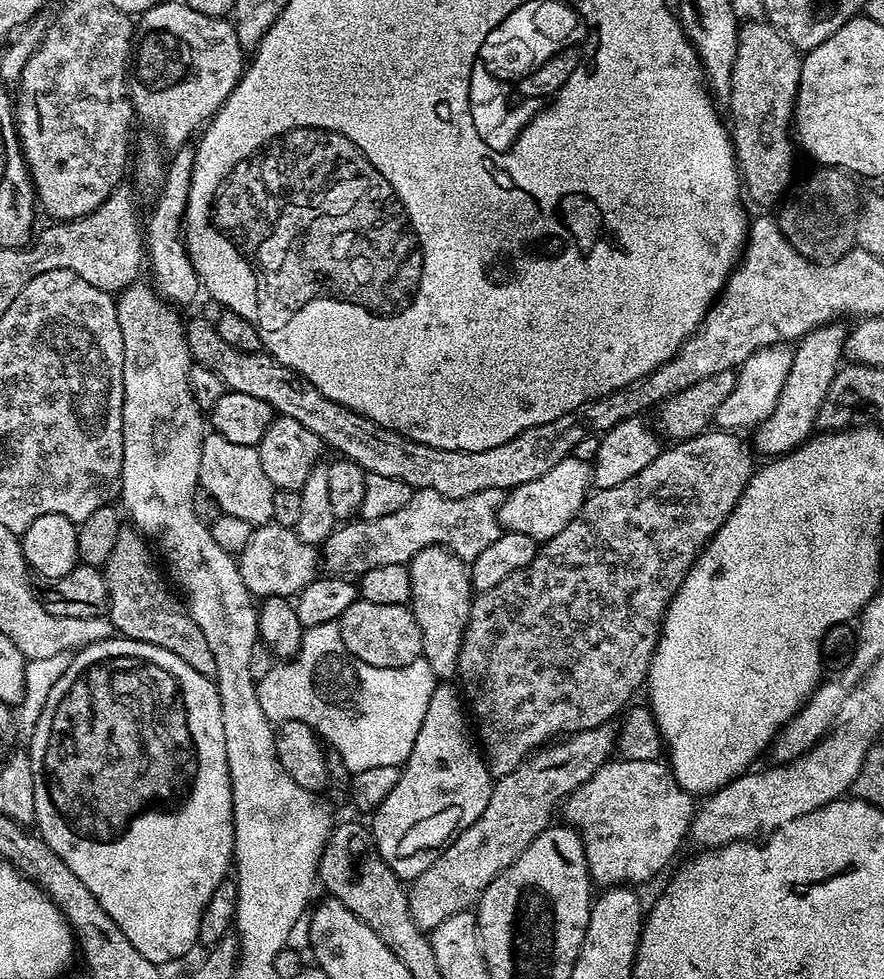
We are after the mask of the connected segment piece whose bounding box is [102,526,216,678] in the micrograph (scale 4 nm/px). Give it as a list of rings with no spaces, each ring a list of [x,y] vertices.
[[[121,527],[118,542],[114,542],[114,550],[110,550],[110,558],[106,558],[102,566],[108,591],[106,618],[121,637],[162,646],[162,650],[178,654],[178,658],[182,658],[186,666],[198,670],[198,674],[215,677],[214,653],[210,650],[210,642],[206,642],[206,634],[198,630],[198,622],[189,614],[185,601],[164,585],[165,573],[151,551],[149,541],[135,528]]]

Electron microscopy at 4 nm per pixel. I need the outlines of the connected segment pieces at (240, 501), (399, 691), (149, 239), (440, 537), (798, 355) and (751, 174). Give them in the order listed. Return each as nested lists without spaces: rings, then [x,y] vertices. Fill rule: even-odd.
[[[215,430],[209,431],[202,442],[202,462],[200,463],[199,487],[204,488],[218,502],[221,513],[234,518],[242,518],[242,522],[250,522],[253,526],[269,523],[274,514],[274,494],[270,478],[266,478],[266,470],[262,470],[260,449],[256,446],[238,446],[238,442],[230,442],[230,438],[222,438]]]
[[[331,620],[304,629],[296,655],[277,663],[266,678],[258,681],[256,697],[262,706],[262,714],[266,714],[273,725],[279,726],[291,720],[308,724],[331,751],[333,748],[340,755],[341,762],[348,767],[347,771],[354,773],[370,766],[403,765],[418,738],[437,680],[430,670],[430,662],[423,658],[401,668],[379,668],[362,662],[362,658],[346,650],[339,623]]]
[[[185,146],[171,153],[172,161],[167,161],[166,171],[159,185],[160,194],[156,206],[146,220],[146,264],[152,267],[151,283],[157,292],[173,306],[188,304],[196,295],[201,295],[200,275],[194,270],[188,247],[184,245],[184,215],[186,198],[190,198],[190,178],[194,170],[195,151]]]
[[[418,488],[394,514],[386,518],[363,518],[344,522],[324,539],[322,545],[322,568],[328,574],[359,574],[374,570],[374,566],[394,566],[407,564],[423,548],[437,546],[448,548],[465,562],[471,562],[502,535],[500,520],[496,511],[500,508],[501,489],[491,488],[466,498],[446,498],[438,490]]]
[[[840,322],[823,324],[821,328],[800,337],[792,354],[790,374],[786,374],[786,386],[782,386],[782,394],[778,394],[776,409],[751,433],[751,447],[759,455],[761,452],[764,458],[779,458],[813,435],[826,390],[830,390],[830,382],[840,371],[845,359],[844,340],[848,337],[849,329],[842,325]]]
[[[752,18],[741,23],[736,38],[736,57],[730,82],[732,93],[726,98],[732,111],[732,150],[736,154],[747,195],[749,192],[760,204],[779,205],[794,184],[792,171],[796,168],[798,148],[794,143],[793,124],[796,95],[800,89],[802,52],[764,18]]]

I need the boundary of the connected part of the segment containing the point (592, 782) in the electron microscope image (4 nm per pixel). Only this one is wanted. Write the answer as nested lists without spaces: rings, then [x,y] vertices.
[[[613,758],[601,766],[586,782],[582,782],[582,786],[578,786],[578,790],[574,790],[566,797],[562,805],[562,813],[564,812],[563,823],[567,827],[575,828],[576,833],[582,838],[582,846],[584,847],[586,862],[588,863],[588,874],[592,878],[593,885],[599,886],[604,890],[613,886],[640,886],[636,884],[644,884],[647,880],[654,879],[675,858],[676,851],[680,848],[680,843],[686,840],[692,827],[692,818],[694,815],[694,803],[692,804],[692,800],[694,800],[693,793],[686,791],[677,782],[671,767],[667,763],[660,760],[625,760],[623,758]]]

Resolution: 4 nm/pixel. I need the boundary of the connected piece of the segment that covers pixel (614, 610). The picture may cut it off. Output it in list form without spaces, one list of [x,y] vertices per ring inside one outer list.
[[[709,430],[703,432],[701,436],[673,443],[668,446],[672,448],[665,447],[661,450],[658,458],[650,462],[650,466],[638,470],[634,478],[626,478],[626,482],[618,486],[596,488],[585,500],[573,520],[565,528],[558,530],[554,538],[543,541],[537,547],[536,557],[534,562],[530,562],[530,566],[522,566],[514,570],[514,574],[502,578],[502,582],[498,582],[494,590],[486,590],[473,599],[456,666],[458,680],[464,683],[463,695],[466,700],[468,695],[467,703],[470,705],[471,715],[474,720],[476,715],[476,720],[480,723],[480,736],[484,739],[482,752],[486,757],[489,776],[499,778],[510,774],[510,770],[517,768],[533,752],[557,738],[609,723],[613,719],[611,716],[621,715],[622,709],[629,703],[627,700],[639,688],[641,691],[642,685],[648,679],[648,668],[652,665],[656,643],[660,641],[660,625],[668,604],[674,598],[678,586],[682,586],[688,571],[692,569],[692,563],[700,557],[700,552],[712,539],[712,535],[724,525],[726,518],[734,510],[738,498],[742,498],[744,488],[753,474],[753,449],[745,441],[744,445],[736,436],[739,435],[732,430]]]

